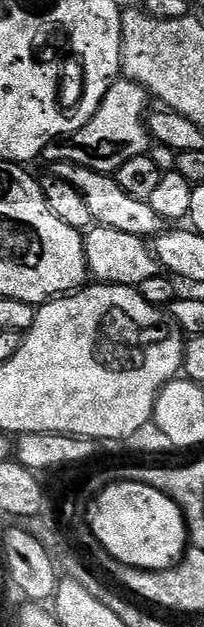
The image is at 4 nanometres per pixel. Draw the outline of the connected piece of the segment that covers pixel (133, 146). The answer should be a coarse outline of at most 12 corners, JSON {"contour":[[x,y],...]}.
{"contour":[[114,82],[47,163],[113,175],[151,149],[146,87]]}

